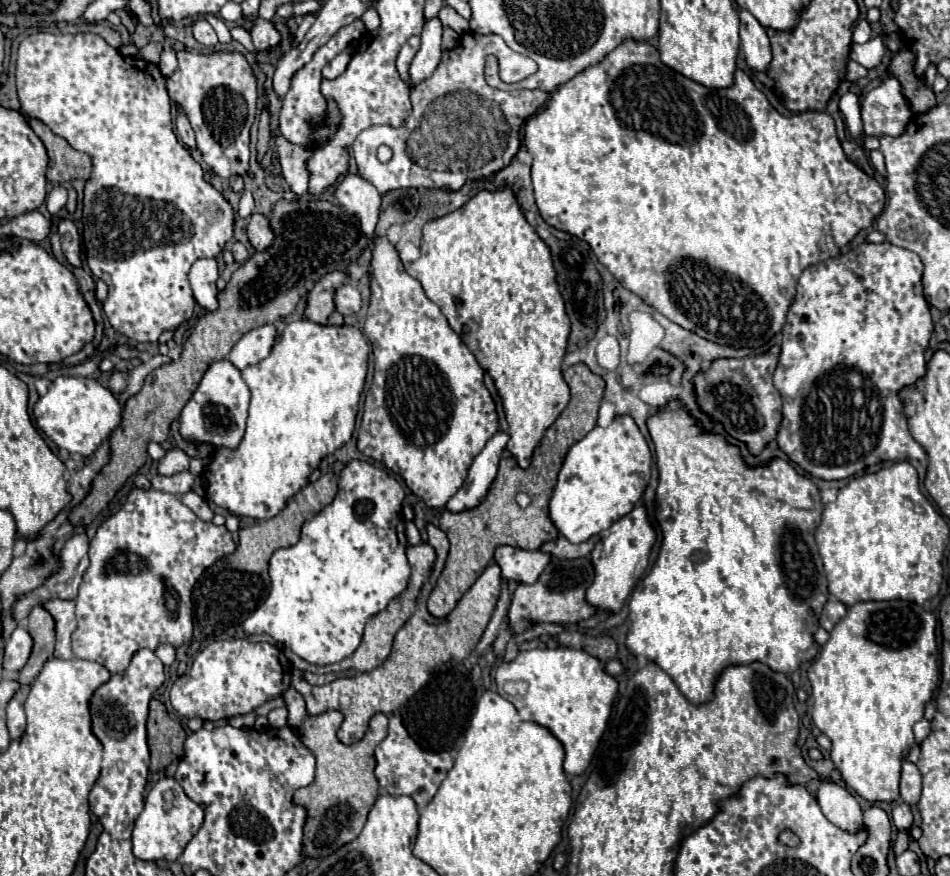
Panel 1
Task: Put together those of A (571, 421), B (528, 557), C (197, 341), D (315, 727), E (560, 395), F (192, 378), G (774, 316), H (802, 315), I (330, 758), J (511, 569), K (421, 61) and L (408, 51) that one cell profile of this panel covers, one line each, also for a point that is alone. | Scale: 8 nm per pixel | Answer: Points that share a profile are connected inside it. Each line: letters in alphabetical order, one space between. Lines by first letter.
A
B J
C F
D I
E
G
H
K
L

